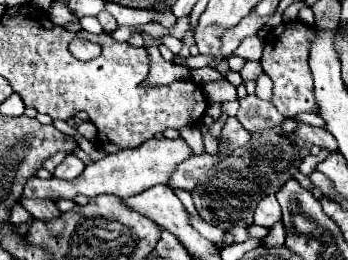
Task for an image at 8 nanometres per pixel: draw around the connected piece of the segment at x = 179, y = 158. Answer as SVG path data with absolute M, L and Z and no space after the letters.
M148 139L140 147L134 149L124 149L118 153L112 153L104 157L102 161L94 161L88 165L76 179L64 181L64 179L38 179L32 177L24 185L24 197L40 197L40 199L72 199L76 195L86 195L86 197L96 197L102 193L118 195L118 197L130 197L140 191L146 191L148 187L154 187L158 183L168 183L170 175L174 173L176 165L192 157L192 147L184 139Z

